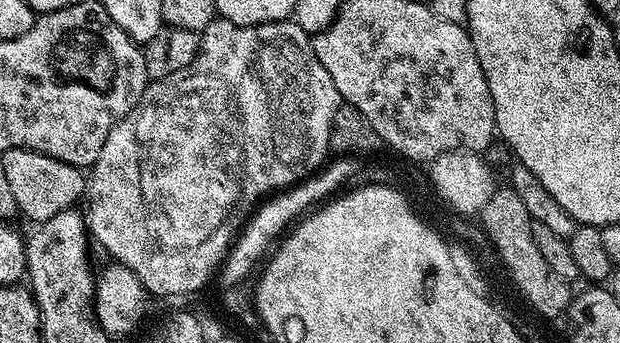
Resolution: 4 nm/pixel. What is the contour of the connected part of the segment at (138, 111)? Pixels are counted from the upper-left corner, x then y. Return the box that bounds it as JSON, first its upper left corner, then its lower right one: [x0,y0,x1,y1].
[86,17,340,298]

